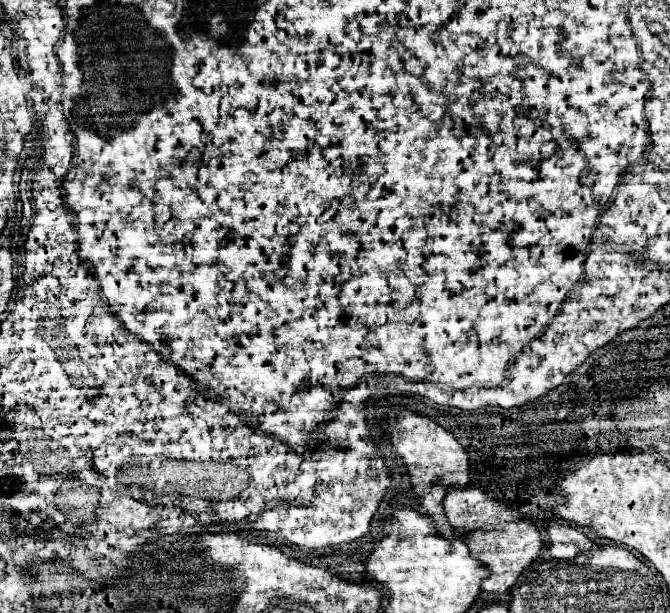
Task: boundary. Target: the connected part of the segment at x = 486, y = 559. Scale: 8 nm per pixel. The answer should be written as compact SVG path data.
M448 489L444 497L444 513L452 529L460 529L462 539L470 541L472 557L488 565L490 575L482 581L482 593L508 591L516 583L518 575L540 555L540 549L544 547L538 529L528 519L522 519L518 511L494 501L480 489Z

